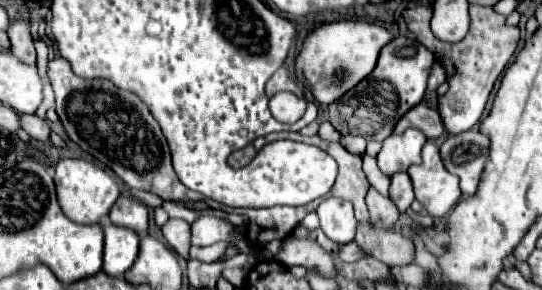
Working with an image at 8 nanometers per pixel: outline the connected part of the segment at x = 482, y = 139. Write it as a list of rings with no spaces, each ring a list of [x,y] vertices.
[[[478,128],[460,134],[450,134],[440,146],[442,162],[448,172],[460,178],[460,188],[464,196],[474,196],[488,162],[490,138]]]

